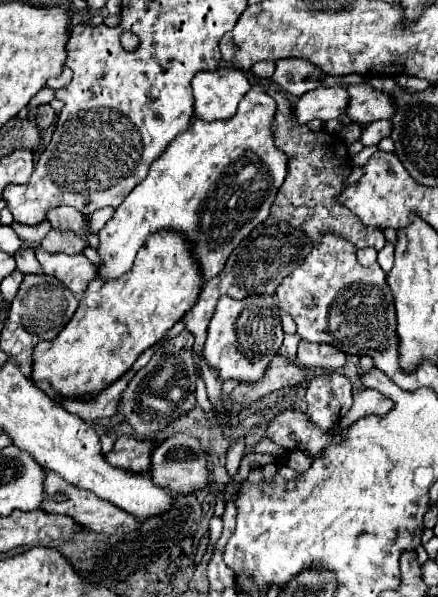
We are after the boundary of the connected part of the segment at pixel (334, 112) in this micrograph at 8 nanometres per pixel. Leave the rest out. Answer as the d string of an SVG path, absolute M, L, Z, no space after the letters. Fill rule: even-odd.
M317 86L315 90L303 94L295 104L295 118L299 124L309 120L337 120L345 114L349 104L349 92L345 86Z

